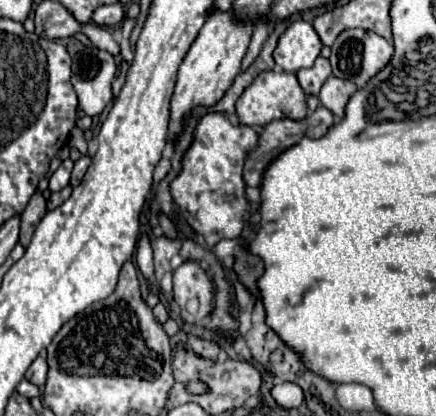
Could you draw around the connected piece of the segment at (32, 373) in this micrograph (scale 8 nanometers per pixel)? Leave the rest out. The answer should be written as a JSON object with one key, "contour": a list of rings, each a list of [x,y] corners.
{"contour":[[[37,356],[37,358],[35,358],[35,362],[29,366],[25,378],[27,378],[31,384],[43,388],[43,384],[47,382],[47,360],[45,360],[45,356]]]}

